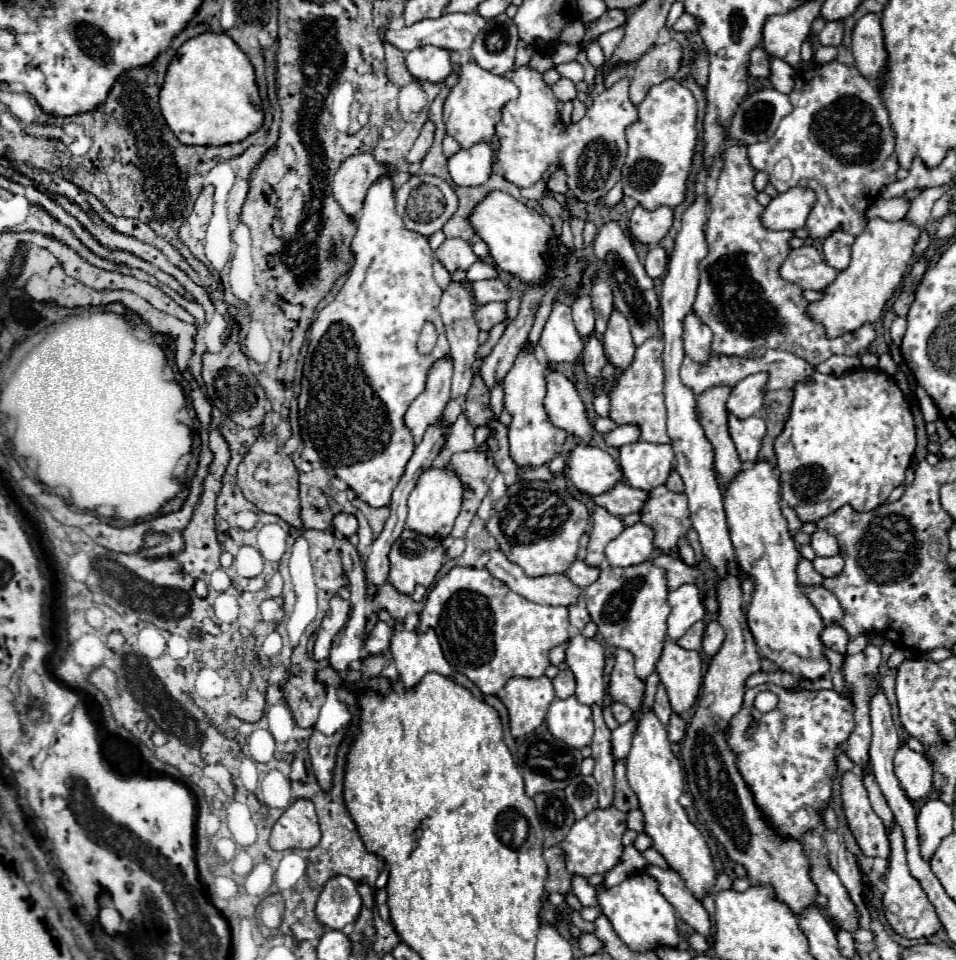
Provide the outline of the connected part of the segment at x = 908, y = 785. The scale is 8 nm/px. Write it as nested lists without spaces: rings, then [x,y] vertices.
[[[900,747],[894,757],[894,773],[910,801],[928,799],[932,793],[932,767],[922,753]]]

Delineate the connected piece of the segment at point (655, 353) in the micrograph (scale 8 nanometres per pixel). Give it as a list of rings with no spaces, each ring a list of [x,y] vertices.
[[[646,339],[634,355],[634,361],[628,369],[618,373],[608,387],[610,413],[608,417],[616,425],[638,425],[640,441],[650,443],[670,443],[666,433],[666,407],[664,407],[664,369],[662,369],[662,339]]]

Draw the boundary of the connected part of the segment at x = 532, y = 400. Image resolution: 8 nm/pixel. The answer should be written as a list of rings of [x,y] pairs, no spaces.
[[[526,341],[524,347],[520,349],[512,369],[502,379],[504,409],[512,415],[512,423],[508,425],[510,457],[514,459],[516,465],[532,467],[532,469],[542,467],[552,457],[564,453],[564,441],[566,441],[566,435],[568,435],[568,433],[562,433],[562,429],[554,429],[554,425],[550,425],[550,419],[544,411],[544,403],[542,403],[540,393],[528,395],[528,387],[540,387],[540,375],[536,375],[538,371],[534,367],[544,367],[544,363],[538,361],[534,351],[530,349],[530,343]]]

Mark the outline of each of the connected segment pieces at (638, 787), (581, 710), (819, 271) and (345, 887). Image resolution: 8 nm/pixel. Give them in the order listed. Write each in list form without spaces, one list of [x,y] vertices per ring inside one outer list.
[[[642,703],[638,713],[640,717],[636,721],[632,749],[626,757],[626,777],[640,803],[644,833],[652,839],[652,847],[664,857],[666,865],[682,877],[694,897],[698,901],[704,901],[704,897],[714,887],[716,869],[706,841],[702,839],[700,831],[690,823],[684,807],[678,803],[678,797],[684,791],[684,775],[680,761],[672,755],[666,727],[658,721],[654,711],[646,709]]]
[[[576,697],[556,699],[548,709],[546,725],[556,739],[576,749],[590,745],[594,735],[590,707],[578,703]]]
[[[810,243],[800,249],[790,249],[778,273],[782,279],[796,283],[800,289],[812,291],[822,291],[838,275],[836,269],[830,269],[822,261],[822,255]]]
[[[336,875],[326,881],[316,901],[316,917],[328,929],[342,929],[356,921],[360,905],[356,883],[346,875]]]

